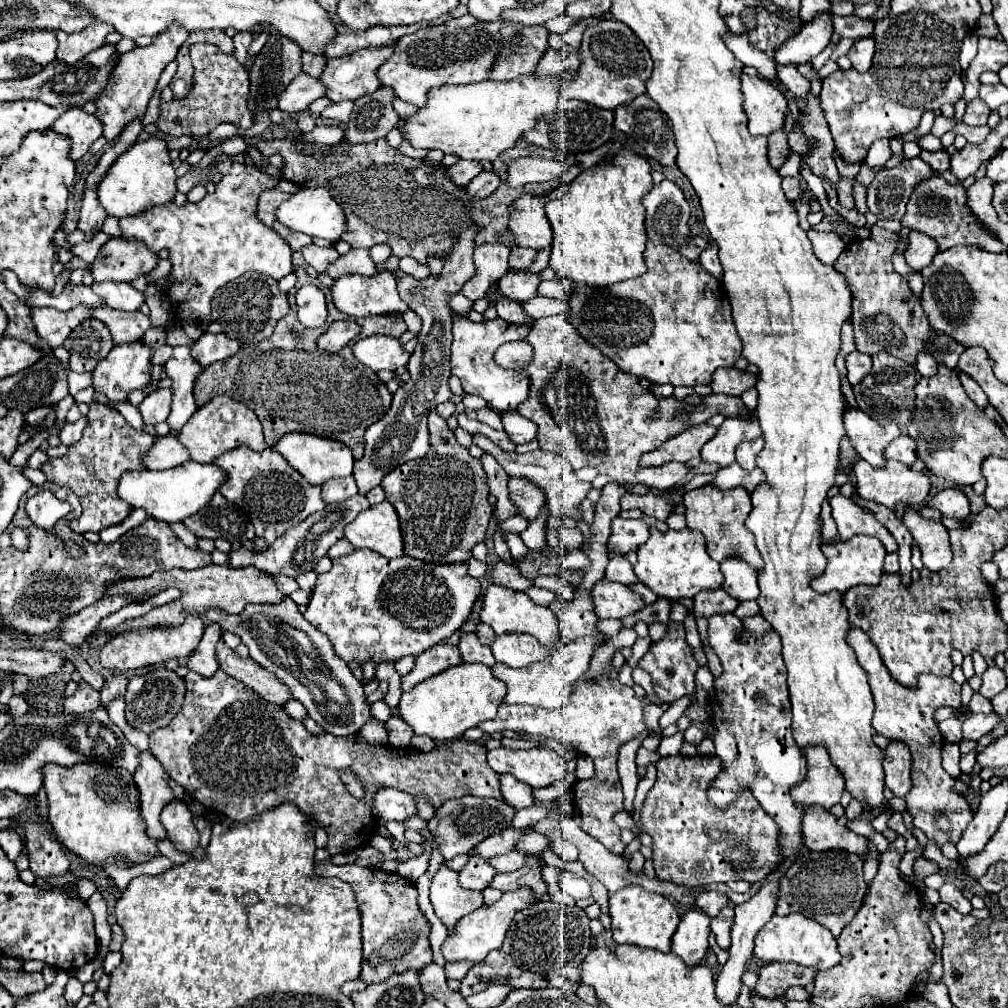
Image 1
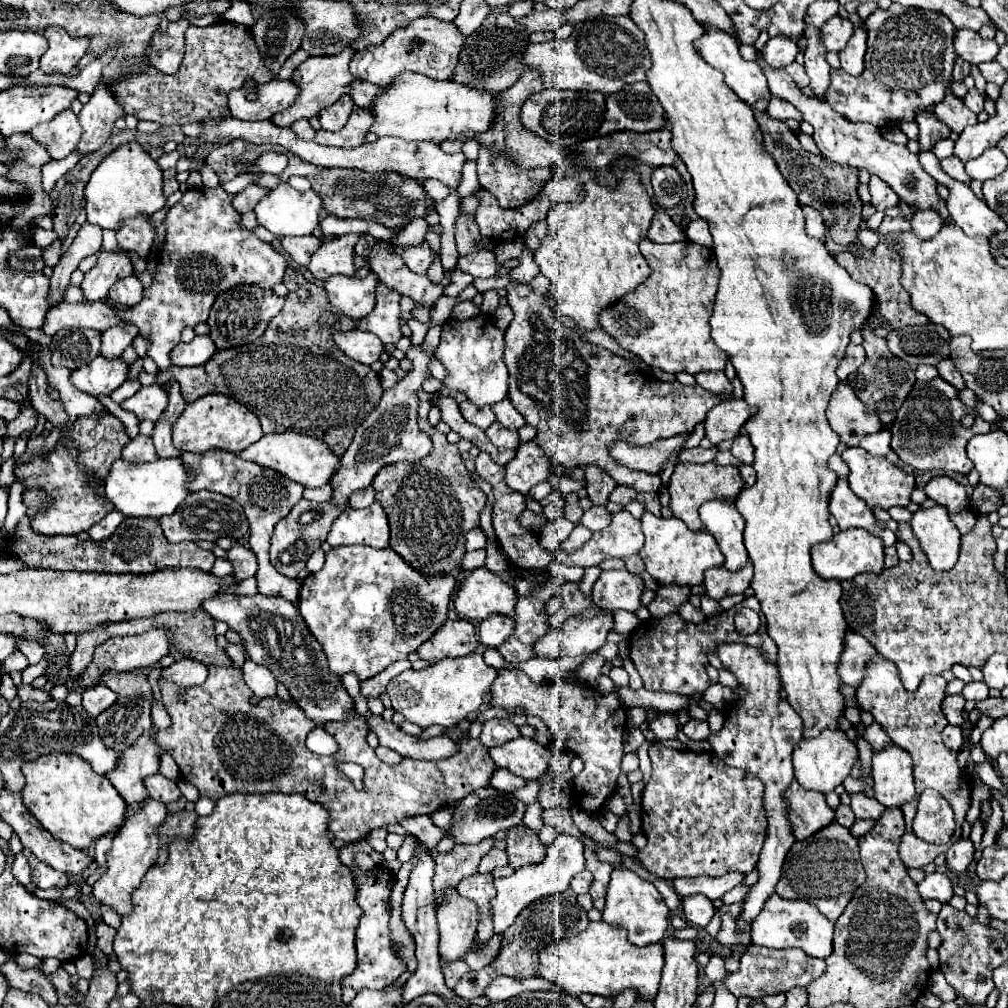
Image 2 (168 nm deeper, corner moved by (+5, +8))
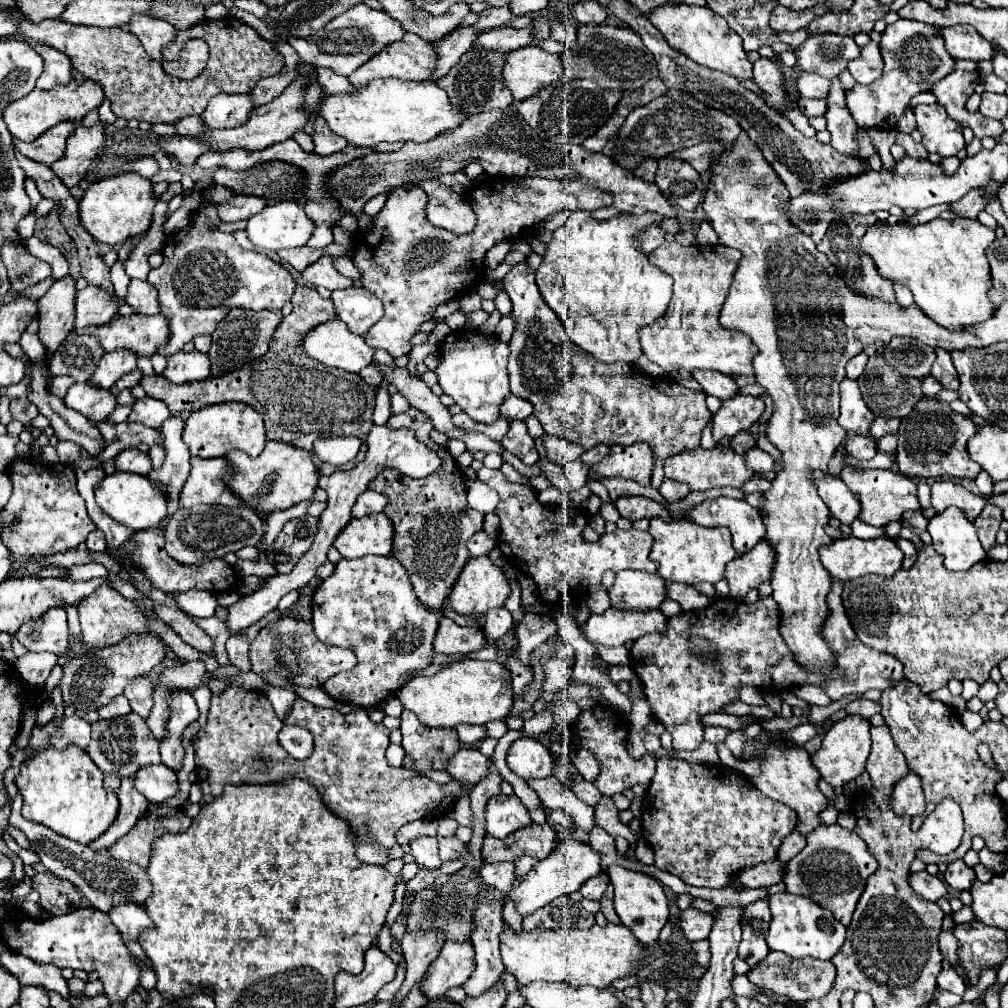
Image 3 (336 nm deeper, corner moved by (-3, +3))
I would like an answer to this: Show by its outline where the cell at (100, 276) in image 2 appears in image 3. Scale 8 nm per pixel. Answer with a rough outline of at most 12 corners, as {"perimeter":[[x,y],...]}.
{"perimeter":[[87,287],[75,295],[75,329],[113,319],[119,299]]}

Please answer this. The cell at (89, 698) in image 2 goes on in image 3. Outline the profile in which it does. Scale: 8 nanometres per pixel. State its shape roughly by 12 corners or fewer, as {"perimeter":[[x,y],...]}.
{"perimeter":[[117,695],[101,707],[101,719],[123,717],[131,713],[125,695]]}

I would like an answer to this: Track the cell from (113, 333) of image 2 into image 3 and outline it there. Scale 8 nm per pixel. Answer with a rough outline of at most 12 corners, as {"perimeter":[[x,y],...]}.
{"perimeter":[[131,351],[105,353],[89,379],[111,389],[137,367]]}

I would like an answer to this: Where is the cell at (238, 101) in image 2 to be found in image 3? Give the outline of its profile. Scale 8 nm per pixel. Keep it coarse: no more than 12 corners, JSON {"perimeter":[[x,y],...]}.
{"perimeter":[[221,93],[209,101],[201,119],[211,129],[245,123],[249,95]]}

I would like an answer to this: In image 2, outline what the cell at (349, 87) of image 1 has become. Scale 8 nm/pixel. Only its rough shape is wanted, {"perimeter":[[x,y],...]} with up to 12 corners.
{"perimeter":[[355,52],[309,56],[293,80],[295,104],[271,120],[291,126],[351,90]]}

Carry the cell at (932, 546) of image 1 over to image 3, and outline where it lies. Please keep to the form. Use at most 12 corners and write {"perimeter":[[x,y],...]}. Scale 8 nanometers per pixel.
{"perimeter":[[957,507],[929,519],[949,571],[985,559],[973,523]]}

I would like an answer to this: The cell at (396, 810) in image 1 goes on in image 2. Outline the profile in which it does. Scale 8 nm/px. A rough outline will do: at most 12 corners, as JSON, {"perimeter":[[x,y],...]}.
{"perimeter":[[425,814],[399,820],[407,832],[423,840],[429,850],[445,836]]}

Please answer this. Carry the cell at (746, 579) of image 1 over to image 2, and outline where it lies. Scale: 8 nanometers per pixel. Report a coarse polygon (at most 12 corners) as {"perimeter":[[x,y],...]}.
{"perimeter":[[705,502],[699,510],[729,572],[749,558],[743,518],[733,502]]}

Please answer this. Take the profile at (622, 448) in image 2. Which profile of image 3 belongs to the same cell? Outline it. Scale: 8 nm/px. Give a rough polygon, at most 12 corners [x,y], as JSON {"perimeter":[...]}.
{"perimeter":[[647,443],[611,445],[597,477],[623,477],[649,485],[653,451]]}

